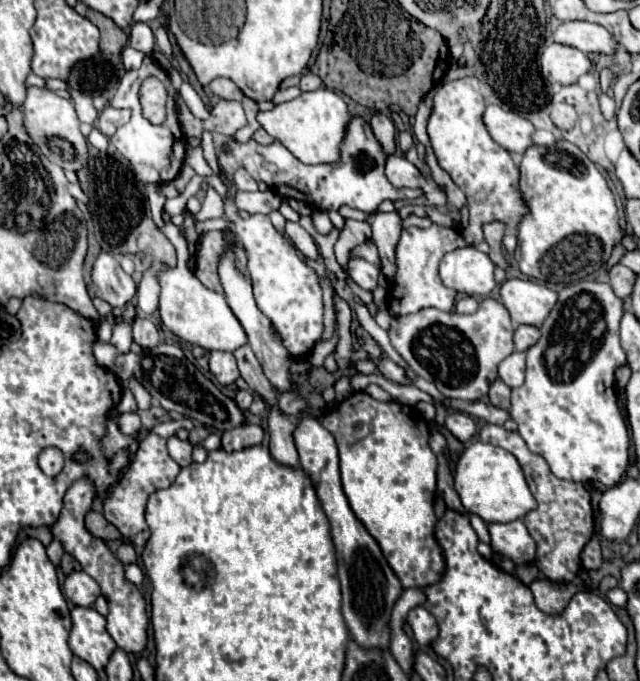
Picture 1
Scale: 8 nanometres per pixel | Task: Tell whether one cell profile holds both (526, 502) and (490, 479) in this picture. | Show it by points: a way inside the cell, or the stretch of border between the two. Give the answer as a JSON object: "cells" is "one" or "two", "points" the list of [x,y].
{"cells":"one","points":[[518,500]]}

